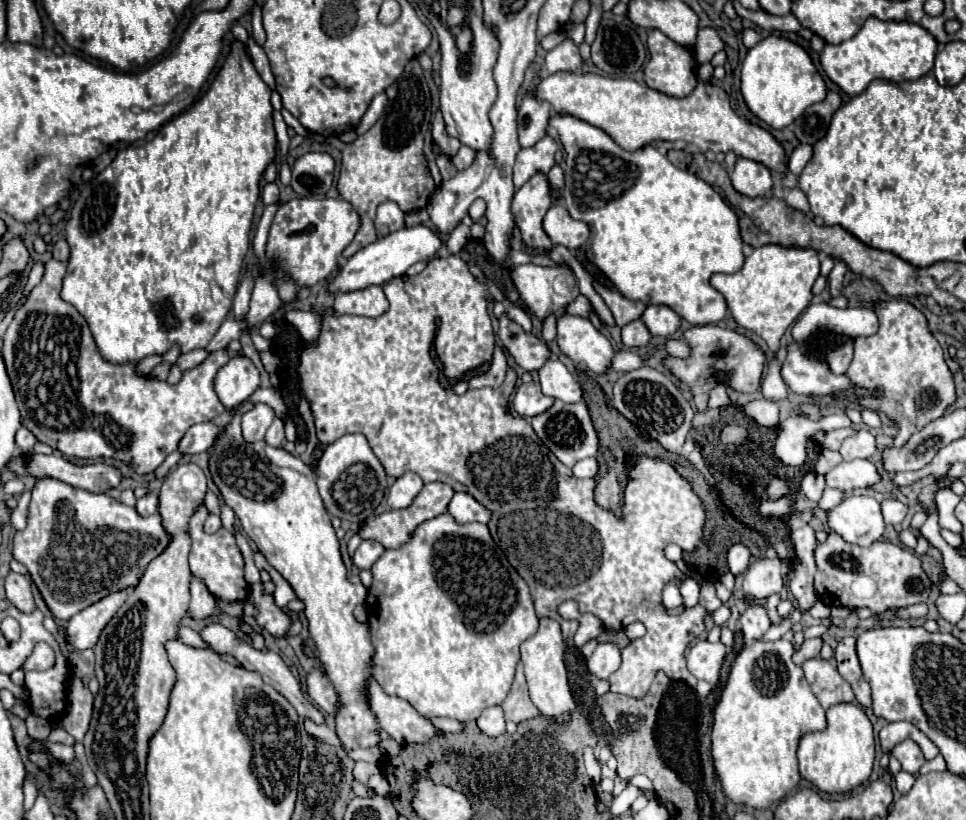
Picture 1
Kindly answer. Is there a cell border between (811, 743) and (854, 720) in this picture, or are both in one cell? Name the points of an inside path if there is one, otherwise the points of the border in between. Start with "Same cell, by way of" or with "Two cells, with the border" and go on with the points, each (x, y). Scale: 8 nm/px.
Same cell, by way of (834, 738)

